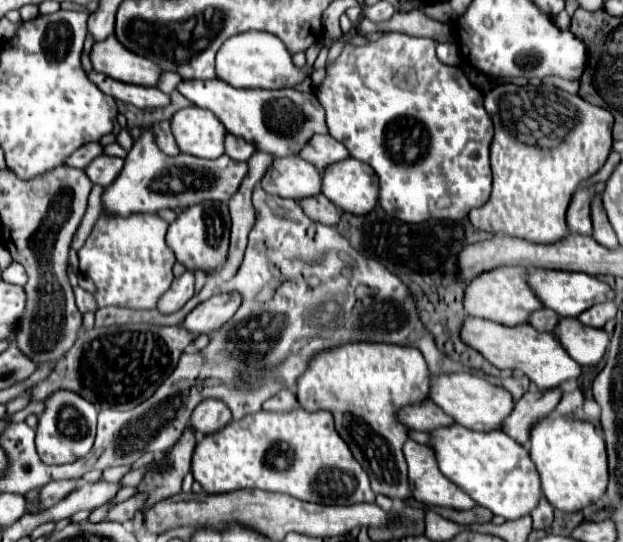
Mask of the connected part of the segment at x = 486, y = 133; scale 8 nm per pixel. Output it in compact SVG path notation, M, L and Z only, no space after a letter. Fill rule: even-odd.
M383 33L377 41L369 41L367 45L355 47L355 45L345 45L341 55L327 63L325 67L327 75L321 81L321 85L317 87L315 95L319 99L319 103L323 105L325 113L327 113L327 127L329 127L329 135L335 137L337 141L341 141L349 155L353 159L359 159L363 163L369 163L373 167L373 171L379 177L379 205L393 217L405 221L405 223L421 223L427 221L431 217L435 219L461 219L467 217L469 209L473 207L481 207L489 195L491 195L491 169L489 169L489 145L493 139L493 123L491 117L487 115L485 107L483 107L483 93L479 89L475 89L467 77L463 75L463 71L459 71L457 67L449 67L443 65L437 55L435 55L435 41L433 39L423 39L423 37L411 37L405 33Z

